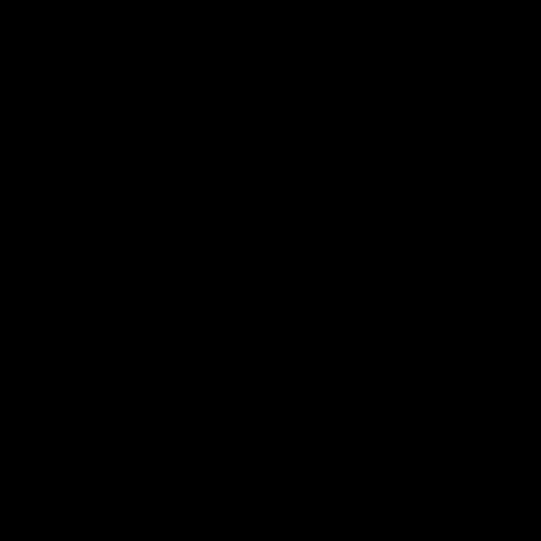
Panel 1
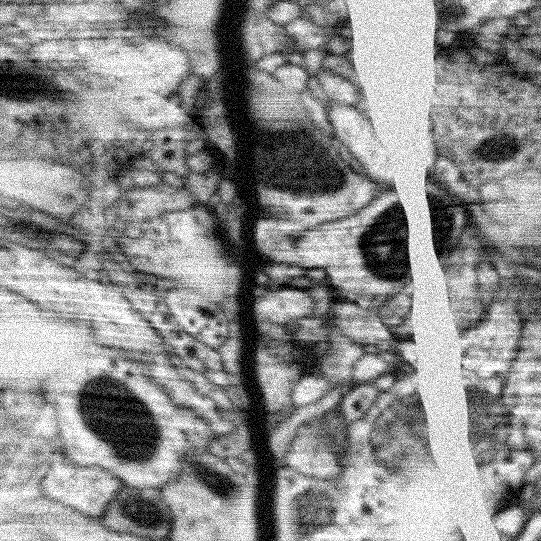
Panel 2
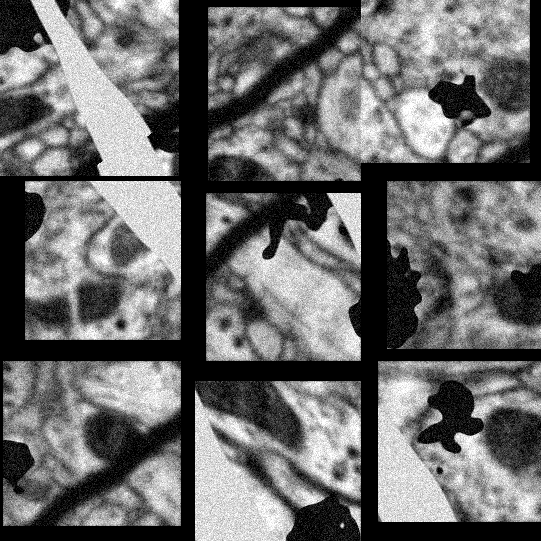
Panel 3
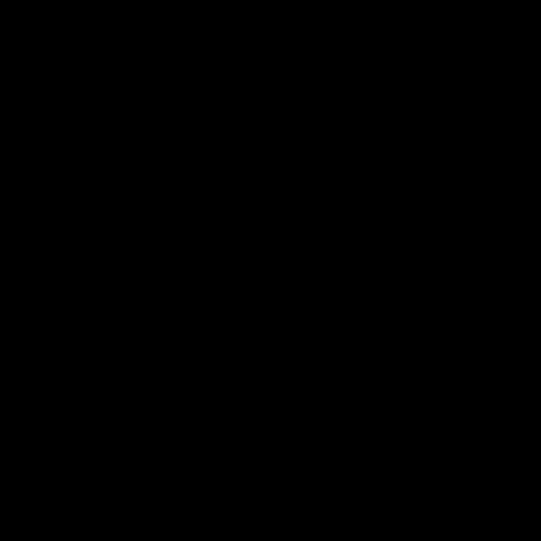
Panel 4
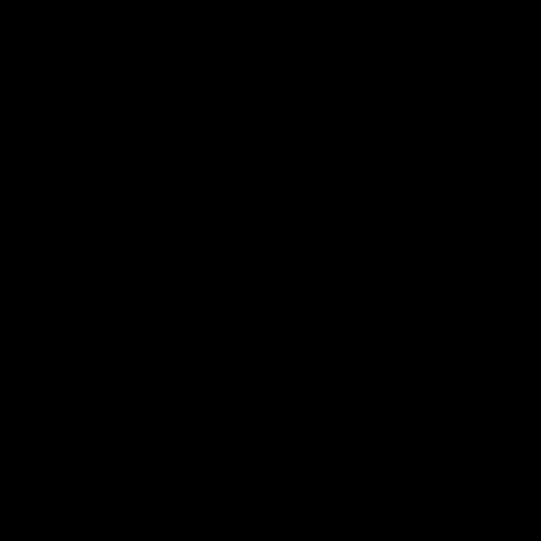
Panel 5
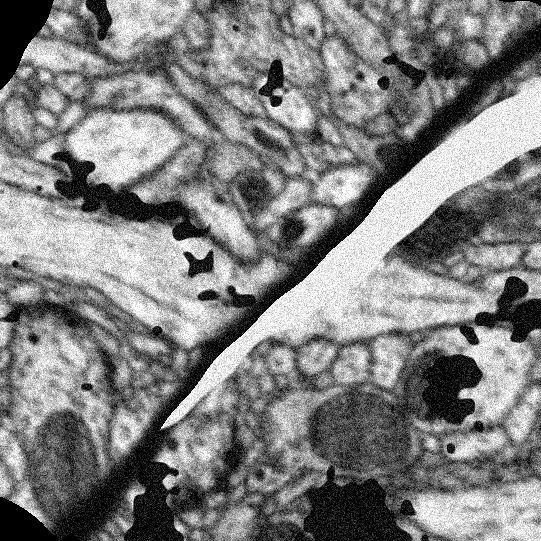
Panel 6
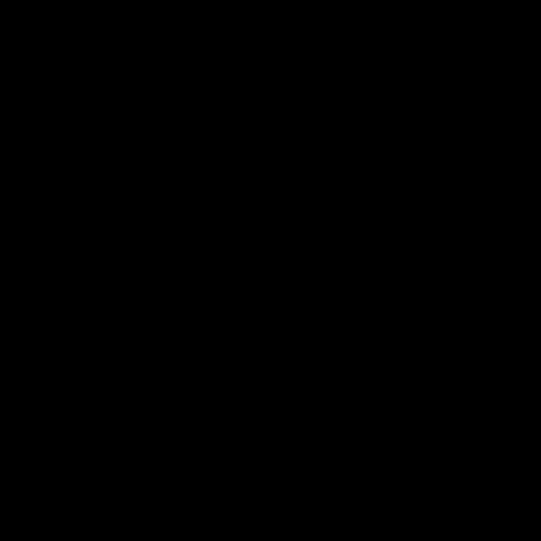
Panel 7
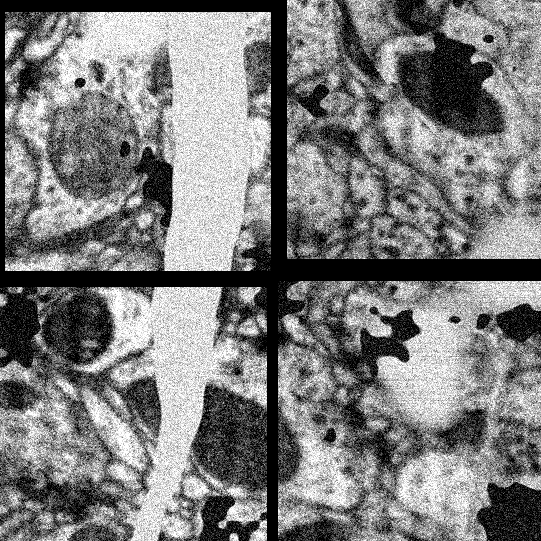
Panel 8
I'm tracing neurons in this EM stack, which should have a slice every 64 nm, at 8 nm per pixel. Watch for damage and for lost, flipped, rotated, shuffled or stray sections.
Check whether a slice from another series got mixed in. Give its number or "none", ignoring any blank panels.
6

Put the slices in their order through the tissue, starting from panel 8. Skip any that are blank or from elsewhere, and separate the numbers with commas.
8, 2, 3

